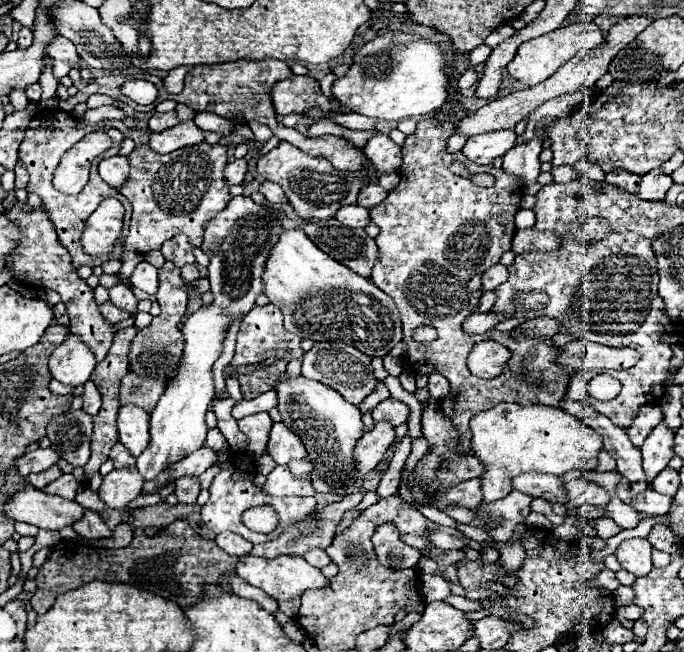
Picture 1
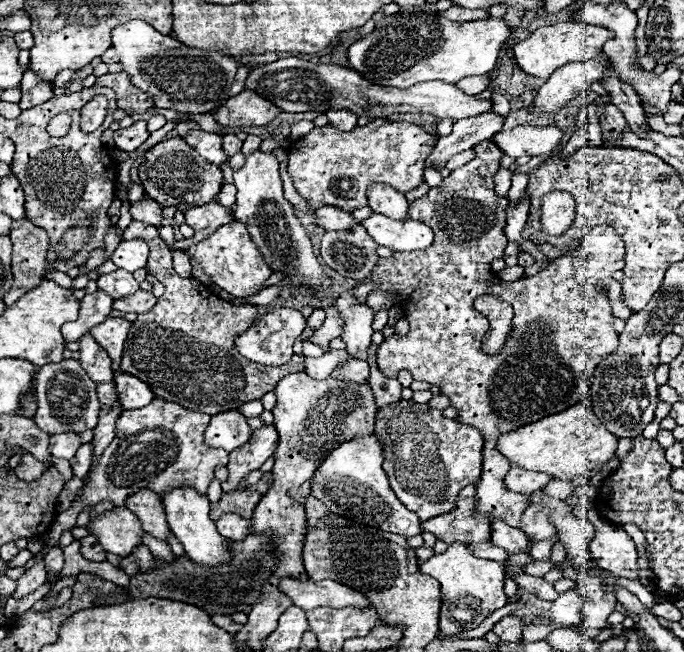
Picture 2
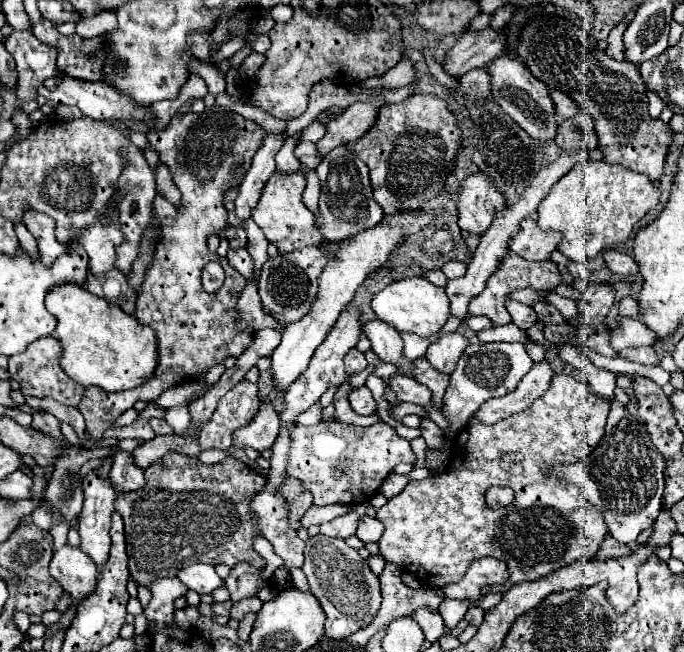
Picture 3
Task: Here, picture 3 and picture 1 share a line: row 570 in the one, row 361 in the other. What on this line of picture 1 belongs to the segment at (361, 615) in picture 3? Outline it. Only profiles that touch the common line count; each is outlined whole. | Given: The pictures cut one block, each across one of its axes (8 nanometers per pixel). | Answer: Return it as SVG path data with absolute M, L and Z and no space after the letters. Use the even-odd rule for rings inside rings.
M318 342L312 350L308 350L304 354L302 374L306 378L314 378L314 380L338 390L342 394L342 398L346 398L346 402L350 402L350 404L360 404L368 394L372 394L376 390L376 384L378 384L378 380L374 378L372 358L358 352L352 346L338 344L338 342Z

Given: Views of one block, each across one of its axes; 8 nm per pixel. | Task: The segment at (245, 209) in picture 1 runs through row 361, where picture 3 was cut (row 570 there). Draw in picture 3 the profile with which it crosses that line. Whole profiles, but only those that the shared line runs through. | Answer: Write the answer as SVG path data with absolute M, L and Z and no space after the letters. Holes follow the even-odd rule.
M192 564L192 566L186 566L178 572L178 578L194 592L198 594L210 594L212 590L220 588L224 584L224 580L218 576L216 568L212 564Z

